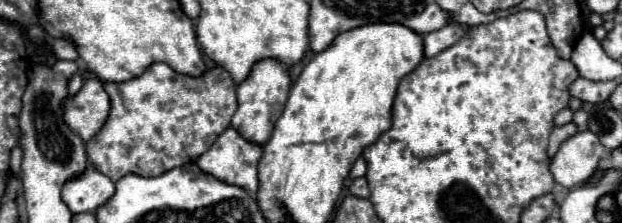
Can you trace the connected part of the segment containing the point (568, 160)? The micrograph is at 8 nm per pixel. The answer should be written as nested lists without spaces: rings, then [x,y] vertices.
[[[590,130],[578,132],[560,146],[558,154],[552,158],[550,172],[558,184],[574,188],[596,172],[598,162],[604,154],[606,148],[598,142],[596,134]]]

